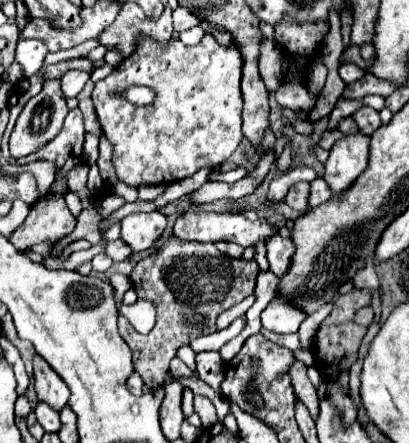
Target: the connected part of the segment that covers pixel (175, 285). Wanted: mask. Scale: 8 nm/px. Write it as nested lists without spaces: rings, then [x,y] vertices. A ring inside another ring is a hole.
[[[172,238],[158,250],[158,254],[154,254],[146,260],[140,260],[136,264],[136,268],[130,274],[130,280],[140,298],[148,298],[154,302],[154,306],[158,310],[158,322],[150,334],[142,336],[119,314],[118,330],[134,354],[136,372],[142,376],[144,384],[150,390],[160,388],[164,384],[168,364],[176,356],[176,350],[180,348],[176,344],[176,336],[178,336],[176,332],[180,326],[184,326],[184,316],[190,316],[192,312],[200,312],[200,314],[208,316],[208,324],[204,324],[204,328],[188,328],[188,332],[194,334],[194,338],[216,332],[218,328],[228,328],[236,318],[244,316],[256,300],[256,294],[254,296],[250,296],[250,294],[254,292],[254,286],[256,286],[256,276],[260,272],[258,266],[262,272],[266,272],[270,268],[264,244],[256,244],[256,260],[248,262],[248,260],[236,260],[230,256],[226,258],[210,242],[208,244],[202,244],[202,242],[176,244],[176,240],[172,240]]]

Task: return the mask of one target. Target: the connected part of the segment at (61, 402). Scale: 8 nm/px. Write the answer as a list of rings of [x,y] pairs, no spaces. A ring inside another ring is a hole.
[[[40,356],[34,358],[34,380],[40,402],[46,402],[56,412],[60,412],[68,404],[68,386],[64,384],[64,380],[60,380],[60,376],[56,376],[50,364],[44,364],[44,360],[40,360]]]

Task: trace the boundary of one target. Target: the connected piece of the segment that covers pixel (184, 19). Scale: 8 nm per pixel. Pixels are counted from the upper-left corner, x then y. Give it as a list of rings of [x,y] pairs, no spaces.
[[[178,6],[178,8],[174,10],[174,32],[176,32],[176,34],[180,34],[182,30],[188,30],[188,28],[194,28],[194,26],[198,26],[200,22],[202,22],[200,16],[196,16],[194,12],[190,12],[190,10],[182,8],[182,6]]]

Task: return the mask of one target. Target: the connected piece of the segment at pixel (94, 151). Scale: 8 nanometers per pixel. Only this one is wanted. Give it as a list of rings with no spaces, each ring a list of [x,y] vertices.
[[[86,134],[86,138],[84,138],[84,160],[88,164],[96,164],[96,160],[98,160],[98,136]]]

